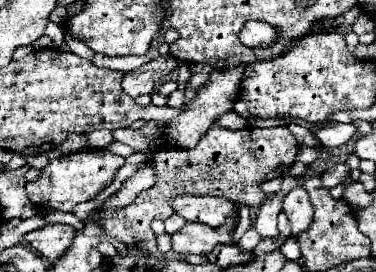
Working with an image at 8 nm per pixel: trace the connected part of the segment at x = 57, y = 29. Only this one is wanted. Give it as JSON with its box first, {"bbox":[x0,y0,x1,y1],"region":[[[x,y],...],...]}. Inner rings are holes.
{"bbox":[44,20,64,44],"region":[[[48,20],[48,24],[46,24],[46,30],[44,30],[56,44],[62,44],[64,42],[64,32],[62,32],[62,26],[58,26],[56,22],[52,22],[52,20]]]}

